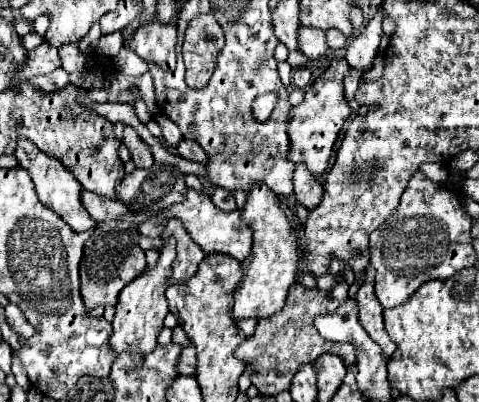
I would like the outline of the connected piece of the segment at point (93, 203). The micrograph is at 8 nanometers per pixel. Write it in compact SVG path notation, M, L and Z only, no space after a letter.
M81 191L81 203L95 223L113 221L129 213L129 209L123 203L119 203L117 199L105 199L103 195L97 195L91 191Z

